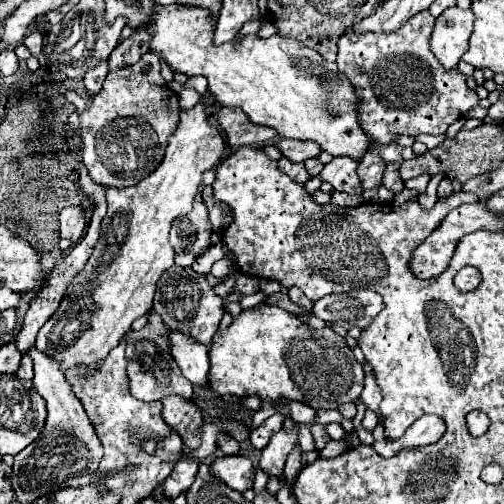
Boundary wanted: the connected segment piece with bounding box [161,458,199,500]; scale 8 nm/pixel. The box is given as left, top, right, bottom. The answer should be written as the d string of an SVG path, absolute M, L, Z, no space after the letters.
M185 458L175 464L175 470L161 482L163 496L167 500L175 500L179 494L183 494L191 486L197 474L197 464L199 460L193 460L193 458Z

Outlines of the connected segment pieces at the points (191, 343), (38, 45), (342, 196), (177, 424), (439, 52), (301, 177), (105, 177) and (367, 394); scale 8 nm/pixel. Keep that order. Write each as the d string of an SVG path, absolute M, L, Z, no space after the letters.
M169 332L169 338L171 338L171 354L173 354L175 362L179 364L179 368L183 370L183 376L191 384L201 386L203 390L211 390L211 386L207 386L209 370L211 370L209 348L183 334Z
M33 30L29 32L25 38L23 38L23 44L29 48L29 52L33 56L37 56L37 59L41 66L46 66L48 63L47 58L43 52L43 34L39 30Z
M331 190L331 202L337 206L359 206L363 202L363 196L357 194L347 194L347 192L339 192L339 190Z
M163 398L163 420L171 430L175 430L189 450L201 446L201 426L203 418L195 404L185 398Z
M463 8L445 10L437 22L431 36L431 50L445 70L457 68L461 54L467 50L469 36L473 32L473 12Z
M281 158L279 160L279 168L289 178L293 178L297 184L305 184L309 180L309 174L307 174L307 170L305 170L303 164L293 164L293 162L287 162L287 158Z
M155 52L143 54L133 66L111 70L101 92L81 114L81 158L89 176L107 188L135 186L147 178L163 160L167 138L175 130L175 118L179 118L177 102L177 94L161 78L159 56Z
M365 364L365 388L361 392L361 400L365 402L365 406L369 410L373 410L379 418L379 424L383 424L383 414L379 412L379 404L381 404L381 392L379 392L379 386L375 384L375 378L373 378L373 372L371 372L371 366Z

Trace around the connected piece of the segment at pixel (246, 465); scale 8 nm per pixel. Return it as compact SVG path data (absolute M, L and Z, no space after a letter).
M219 456L211 464L211 472L221 478L229 488L245 492L253 486L253 464L245 456Z

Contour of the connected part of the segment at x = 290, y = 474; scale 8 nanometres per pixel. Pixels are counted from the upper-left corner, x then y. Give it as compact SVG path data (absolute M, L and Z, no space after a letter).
M299 444L291 450L291 454L287 456L287 462L283 470L283 475L287 478L287 482L293 482L301 470L301 448Z

